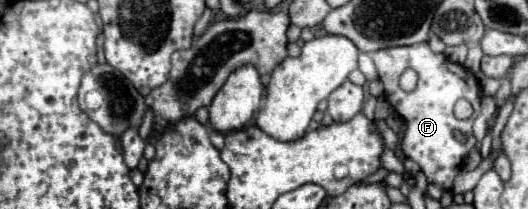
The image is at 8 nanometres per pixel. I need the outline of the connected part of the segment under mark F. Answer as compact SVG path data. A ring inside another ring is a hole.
M426 42L414 46L382 48L380 52L374 52L372 58L378 70L378 78L384 84L386 98L406 126L400 144L404 156L412 158L420 166L430 184L436 184L442 190L452 190L454 178L458 176L464 158L476 144L472 122L480 114L480 88L474 74L464 66L450 62L444 54L434 54ZM402 68L412 68L418 72L418 84L412 92L404 92L398 86ZM460 98L470 100L470 104L474 106L474 114L468 120L458 120L452 112L454 104Z

